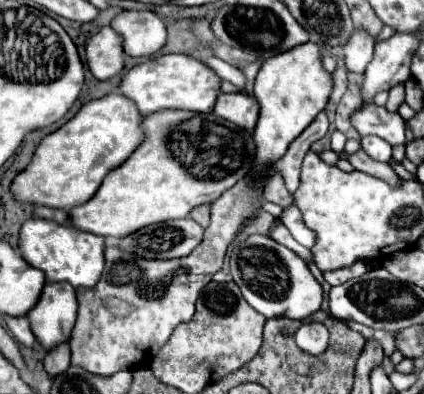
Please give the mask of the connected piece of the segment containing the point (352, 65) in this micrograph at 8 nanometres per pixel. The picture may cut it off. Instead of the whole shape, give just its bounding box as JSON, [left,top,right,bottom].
[345,30,375,74]

